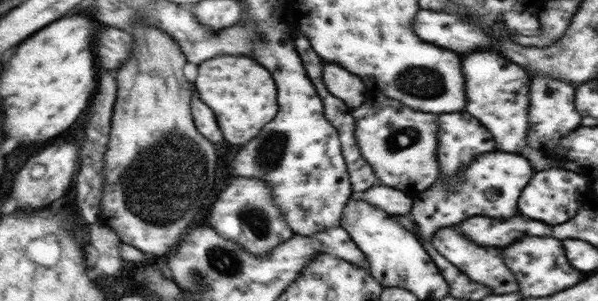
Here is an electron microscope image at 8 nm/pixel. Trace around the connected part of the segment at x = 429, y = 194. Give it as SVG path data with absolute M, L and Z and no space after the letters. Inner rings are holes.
M493 152L483 154L473 160L471 168L467 168L463 180L455 180L451 184L451 190L455 196L449 196L443 186L443 178L438 178L429 188L418 194L413 194L413 206L411 216L416 224L419 224L419 239L432 240L437 228L459 224L471 216L491 216L491 218L511 218L517 214L517 200L521 190L527 186L527 182L533 176L533 168L529 160L517 154L505 154L505 152Z

